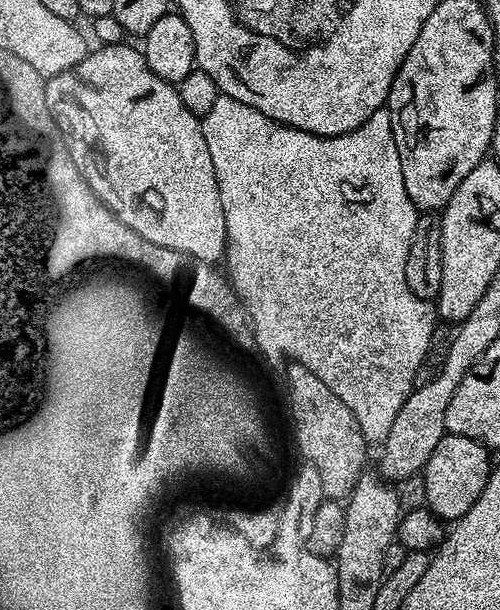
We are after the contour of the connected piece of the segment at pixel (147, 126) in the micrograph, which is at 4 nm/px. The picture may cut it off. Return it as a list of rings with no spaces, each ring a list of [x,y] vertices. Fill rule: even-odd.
[[[110,43],[99,51],[91,50],[74,67],[46,79],[46,96],[55,120],[78,135],[79,149],[86,151],[95,147],[98,150],[94,159],[102,166],[102,175],[110,186],[105,198],[120,222],[140,233],[146,241],[181,251],[200,263],[214,265],[225,256],[224,205],[220,201],[216,169],[212,169],[212,156],[208,154],[199,116],[192,114],[184,101],[180,101],[175,84],[152,73],[146,56],[137,46]]]

